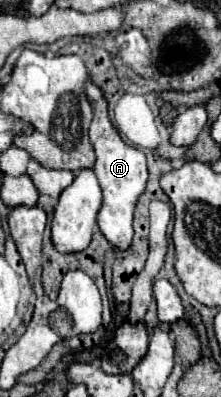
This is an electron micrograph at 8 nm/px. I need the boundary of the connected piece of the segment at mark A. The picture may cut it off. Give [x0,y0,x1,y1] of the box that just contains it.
[87,81,147,249]

